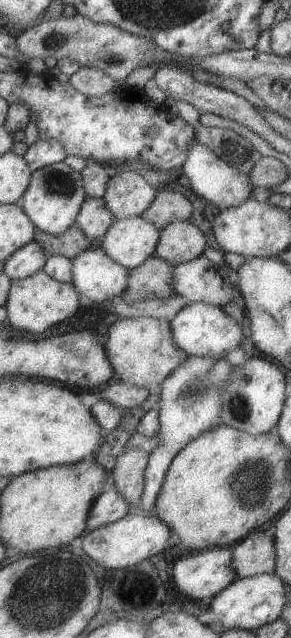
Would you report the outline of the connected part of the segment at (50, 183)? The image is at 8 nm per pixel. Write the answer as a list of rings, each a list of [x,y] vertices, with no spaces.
[[[60,162],[32,171],[29,186],[19,204],[37,230],[58,235],[76,224],[77,215],[87,197],[81,173]]]

